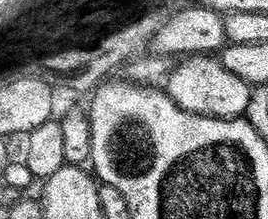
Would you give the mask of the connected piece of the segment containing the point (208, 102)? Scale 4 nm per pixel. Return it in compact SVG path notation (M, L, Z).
M211 55L188 57L170 70L165 81L165 92L185 111L198 117L226 117L239 119L246 114L249 107L252 86L237 79L233 71L223 66L222 60Z

